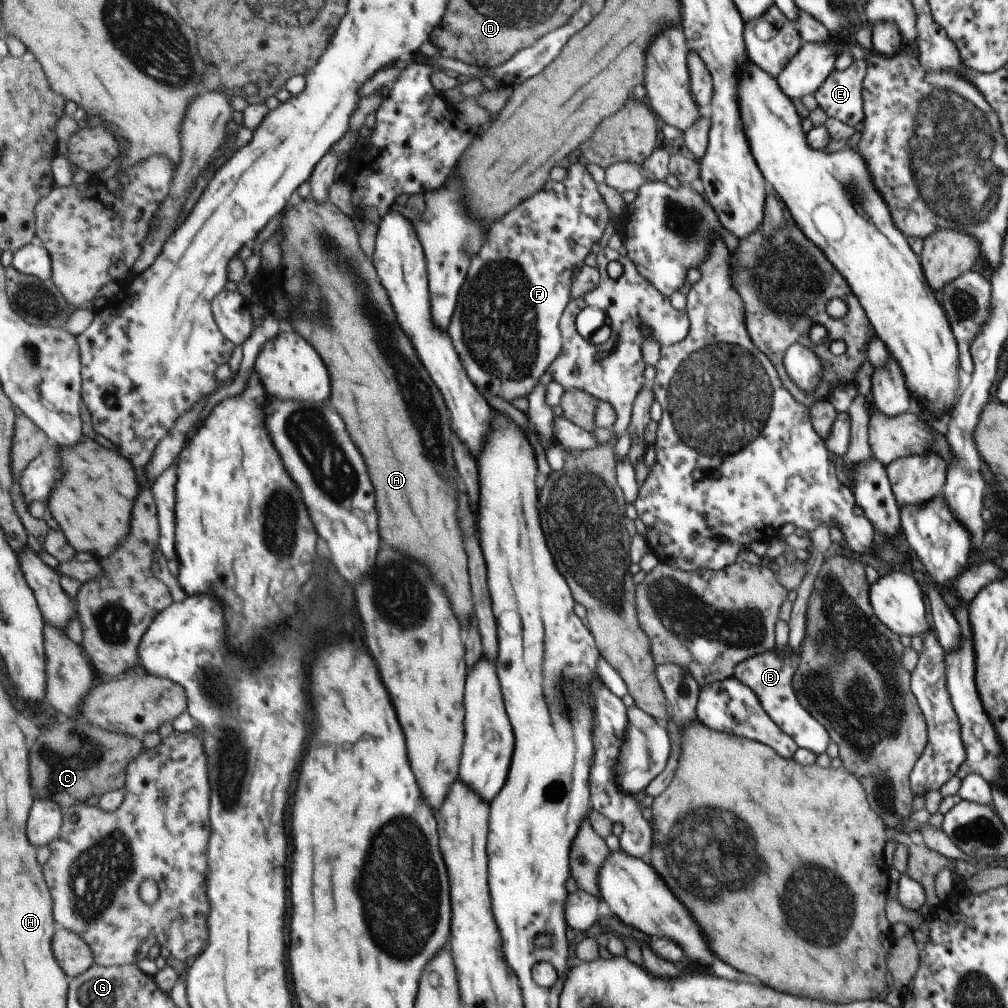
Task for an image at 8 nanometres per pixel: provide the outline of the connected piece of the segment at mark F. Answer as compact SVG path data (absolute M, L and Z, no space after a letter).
M572 164L567 168L567 174L561 182L555 182L548 179L541 190L535 191L529 199L522 200L518 206L512 208L505 216L493 221L489 230L486 231L485 242L483 248L478 252L477 256L473 256L470 260L469 268L464 283L458 290L458 295L454 304L452 315L450 316L448 325L445 328L451 344L467 372L469 380L475 386L483 386L495 396L500 396L511 404L511 400L518 396L527 396L531 389L538 382L539 377L548 370L555 358L561 354L562 337L560 329L561 316L565 313L566 304L570 302L570 284L574 279L574 271L579 270L583 264L583 258L591 252L593 243L601 238L605 226L610 219L610 212L608 211L605 201L601 198L596 187L596 182L590 177L586 171L586 167L577 164Z

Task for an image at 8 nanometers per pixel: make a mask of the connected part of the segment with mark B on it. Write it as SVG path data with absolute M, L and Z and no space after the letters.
M787 645L784 647L784 653L781 657L775 653L775 649L743 659L734 668L733 678L742 681L747 688L750 688L762 708L770 716L776 725L784 733L791 736L796 742L797 747L811 751L814 755L825 753L825 748L829 746L829 736L827 731L820 725L800 704L797 702L794 690L792 689L791 679L798 662L800 646L795 654L787 651Z

